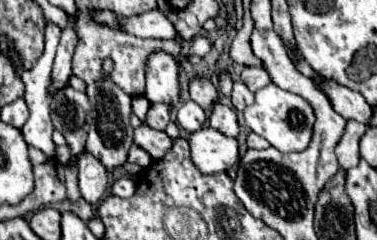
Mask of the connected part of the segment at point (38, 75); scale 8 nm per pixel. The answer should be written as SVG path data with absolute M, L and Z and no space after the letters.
M46 22L46 46L44 46L44 54L40 56L40 60L36 62L36 66L32 70L28 70L26 76L22 76L24 84L26 84L26 94L24 94L24 100L30 108L30 118L28 122L24 124L22 128L22 134L24 134L24 140L30 144L30 146L36 146L40 148L48 158L54 158L54 142L52 142L52 132L54 132L54 126L50 122L50 96L48 96L48 86L50 86L50 70L52 70L52 62L54 62L54 56L56 56L56 48L58 48L58 42L60 42L60 28L58 26L52 26L50 22Z

